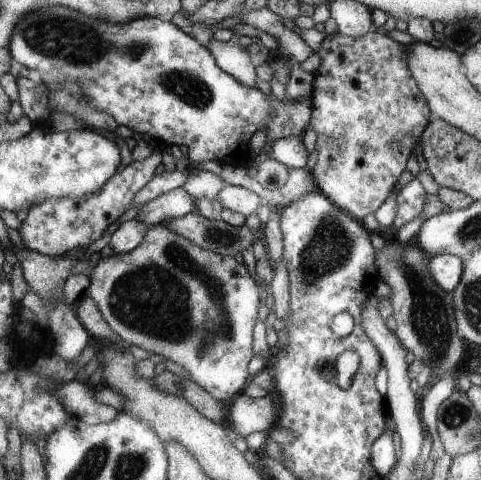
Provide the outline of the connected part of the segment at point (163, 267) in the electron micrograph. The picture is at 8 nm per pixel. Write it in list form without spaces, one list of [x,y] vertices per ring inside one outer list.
[[[160,224],[150,227],[146,236],[144,236],[144,240],[132,252],[128,252],[128,254],[115,253],[113,256],[102,258],[92,269],[89,282],[85,295],[94,300],[102,318],[106,320],[110,329],[125,346],[133,347],[142,354],[156,354],[171,360],[184,368],[190,374],[191,380],[198,384],[204,392],[212,394],[216,400],[220,400],[224,404],[232,404],[234,398],[237,398],[240,392],[244,390],[244,386],[248,384],[246,366],[252,360],[252,330],[255,328],[256,318],[258,318],[258,312],[260,312],[260,288],[258,288],[256,280],[252,278],[252,274],[248,272],[244,262],[238,264],[234,257],[226,257],[210,250],[204,251],[194,242],[190,242],[190,240],[174,234],[172,230],[168,230],[166,224]]]

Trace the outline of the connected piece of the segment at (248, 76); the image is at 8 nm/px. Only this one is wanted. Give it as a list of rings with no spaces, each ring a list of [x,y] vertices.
[[[212,39],[208,50],[222,71],[230,74],[232,78],[238,79],[238,82],[248,88],[256,88],[257,75],[252,64],[253,61],[250,54],[239,43],[218,42],[218,40]]]

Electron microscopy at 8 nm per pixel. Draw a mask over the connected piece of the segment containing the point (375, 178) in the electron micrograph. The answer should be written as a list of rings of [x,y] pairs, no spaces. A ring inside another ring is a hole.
[[[374,30],[371,33],[364,34],[360,38],[352,38],[350,36],[344,36],[340,32],[336,31],[334,34],[325,36],[320,50],[318,50],[318,56],[320,56],[320,66],[318,70],[314,72],[314,92],[312,92],[312,124],[314,132],[318,135],[316,142],[316,149],[318,152],[318,160],[314,164],[314,168],[311,170],[314,180],[316,180],[316,186],[324,196],[326,196],[330,202],[334,203],[340,210],[346,211],[352,218],[357,221],[363,221],[365,217],[369,217],[386,202],[386,198],[390,196],[396,180],[400,178],[400,174],[406,170],[406,162],[410,160],[412,156],[412,148],[416,146],[416,142],[420,140],[422,136],[422,130],[426,129],[426,124],[430,120],[431,111],[428,110],[428,102],[424,99],[414,76],[410,74],[410,66],[406,64],[406,56],[408,56],[408,46],[400,44],[395,40],[392,40],[389,36],[376,33]]]

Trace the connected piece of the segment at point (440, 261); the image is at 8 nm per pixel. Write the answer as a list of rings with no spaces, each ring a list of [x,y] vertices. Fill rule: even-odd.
[[[439,254],[428,260],[428,276],[442,290],[452,293],[456,290],[464,272],[464,260],[450,254]]]

